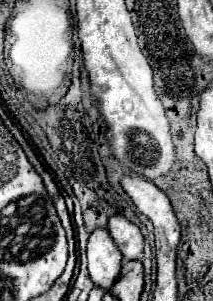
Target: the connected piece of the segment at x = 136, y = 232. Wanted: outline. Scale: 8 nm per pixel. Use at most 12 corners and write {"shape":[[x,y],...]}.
{"shape":[[117,214],[109,218],[113,242],[125,262],[141,258],[143,234]]}

